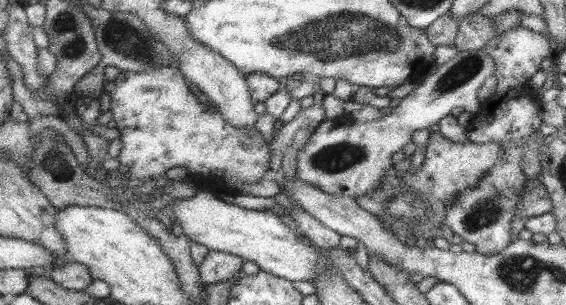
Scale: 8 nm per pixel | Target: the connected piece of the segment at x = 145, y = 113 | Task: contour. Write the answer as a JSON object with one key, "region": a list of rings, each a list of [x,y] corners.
{"region":[[[170,65],[166,67],[156,67],[156,69],[152,69],[152,71],[142,71],[140,73],[122,71],[118,74],[115,80],[104,81],[103,91],[106,91],[111,97],[111,111],[113,112],[113,120],[116,122],[119,139],[121,141],[121,149],[118,156],[115,160],[120,164],[121,170],[127,171],[130,176],[134,178],[138,178],[142,181],[148,180],[148,178],[153,178],[156,180],[160,178],[160,176],[165,176],[166,172],[171,168],[176,167],[184,167],[190,173],[191,176],[208,176],[210,180],[213,177],[222,178],[225,184],[228,186],[230,192],[238,193],[239,188],[246,183],[251,183],[252,181],[259,181],[262,177],[266,176],[266,174],[270,171],[270,153],[268,146],[264,143],[264,139],[260,135],[259,131],[256,131],[254,128],[237,128],[236,126],[232,126],[231,122],[227,122],[227,119],[223,117],[223,114],[218,110],[206,110],[205,106],[202,104],[198,104],[198,98],[190,92],[190,88],[188,88],[189,82],[185,77],[183,77],[182,70],[179,67],[170,67]]]}

